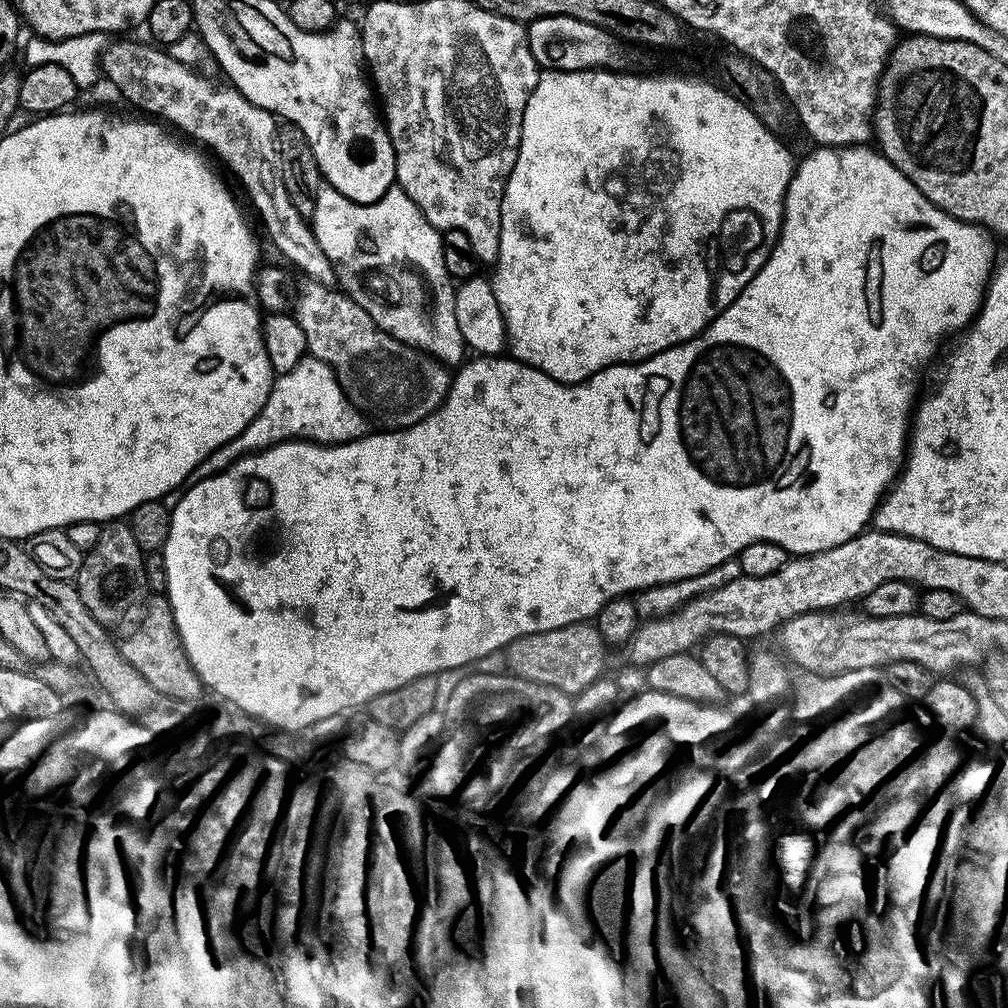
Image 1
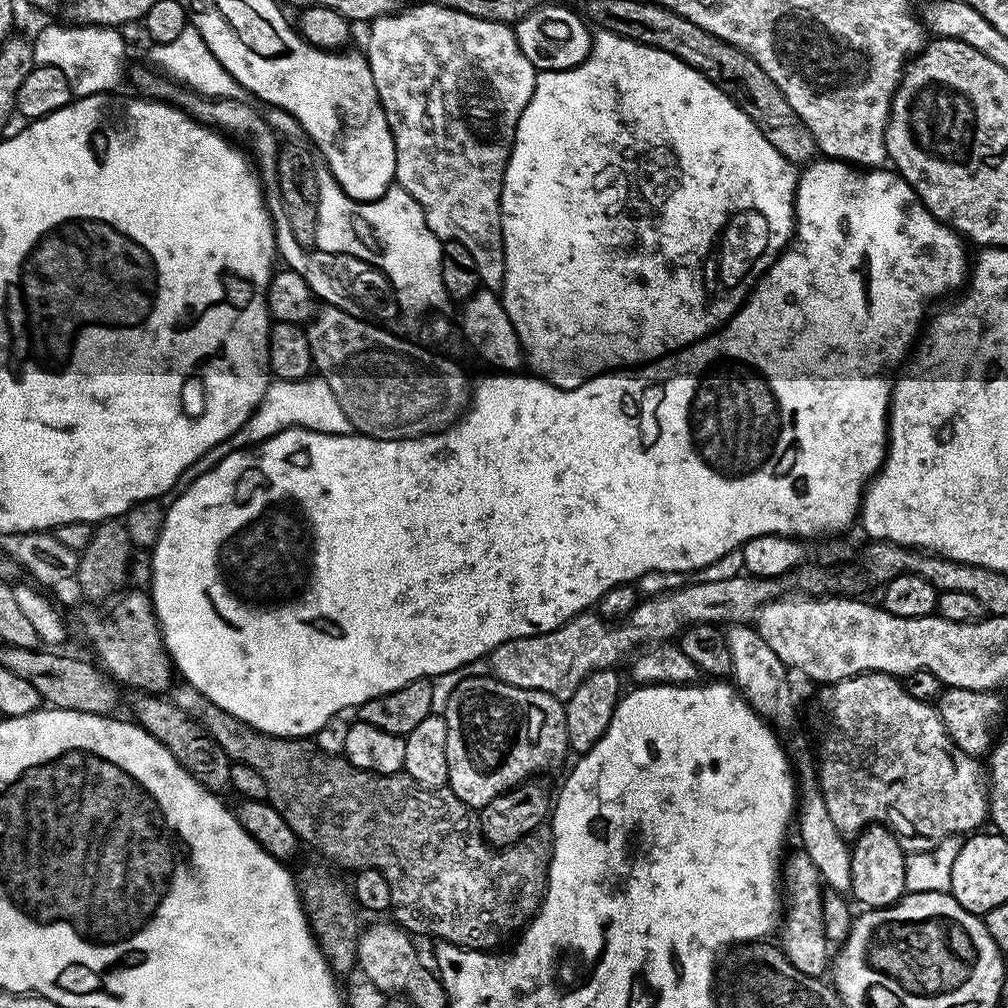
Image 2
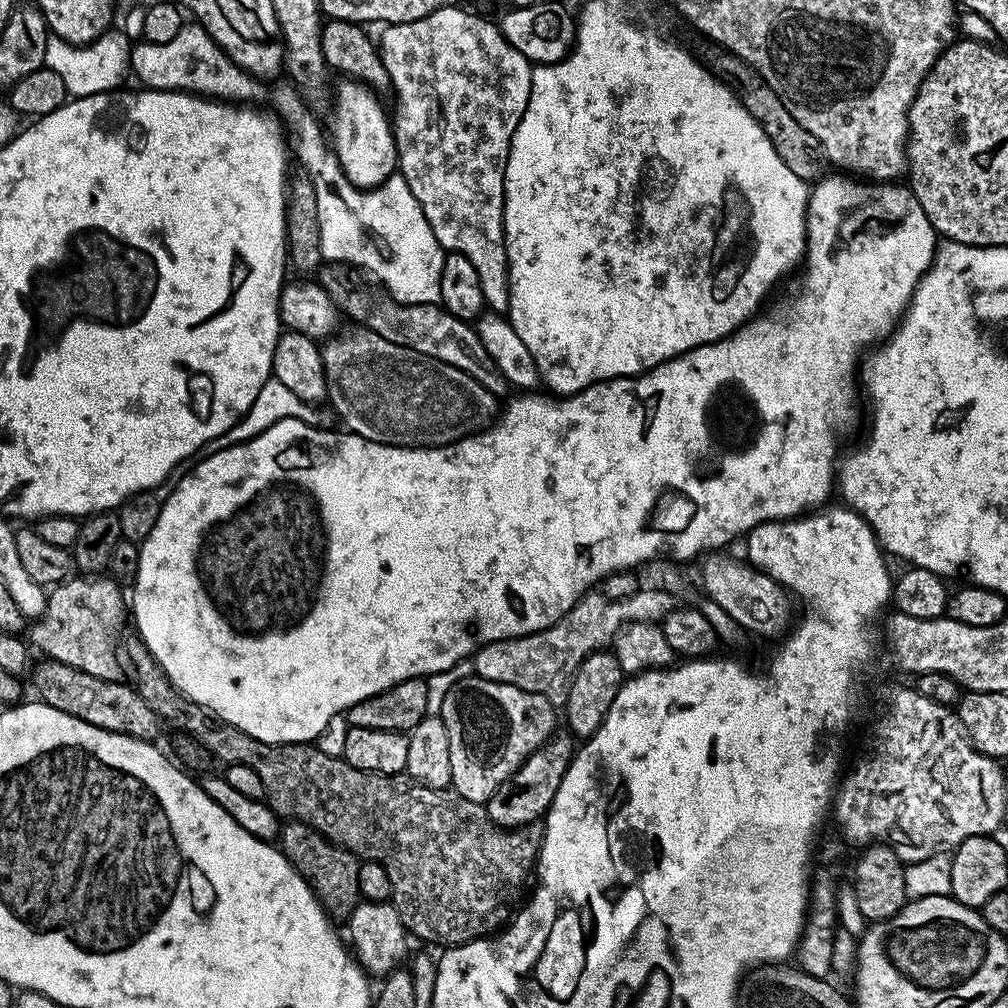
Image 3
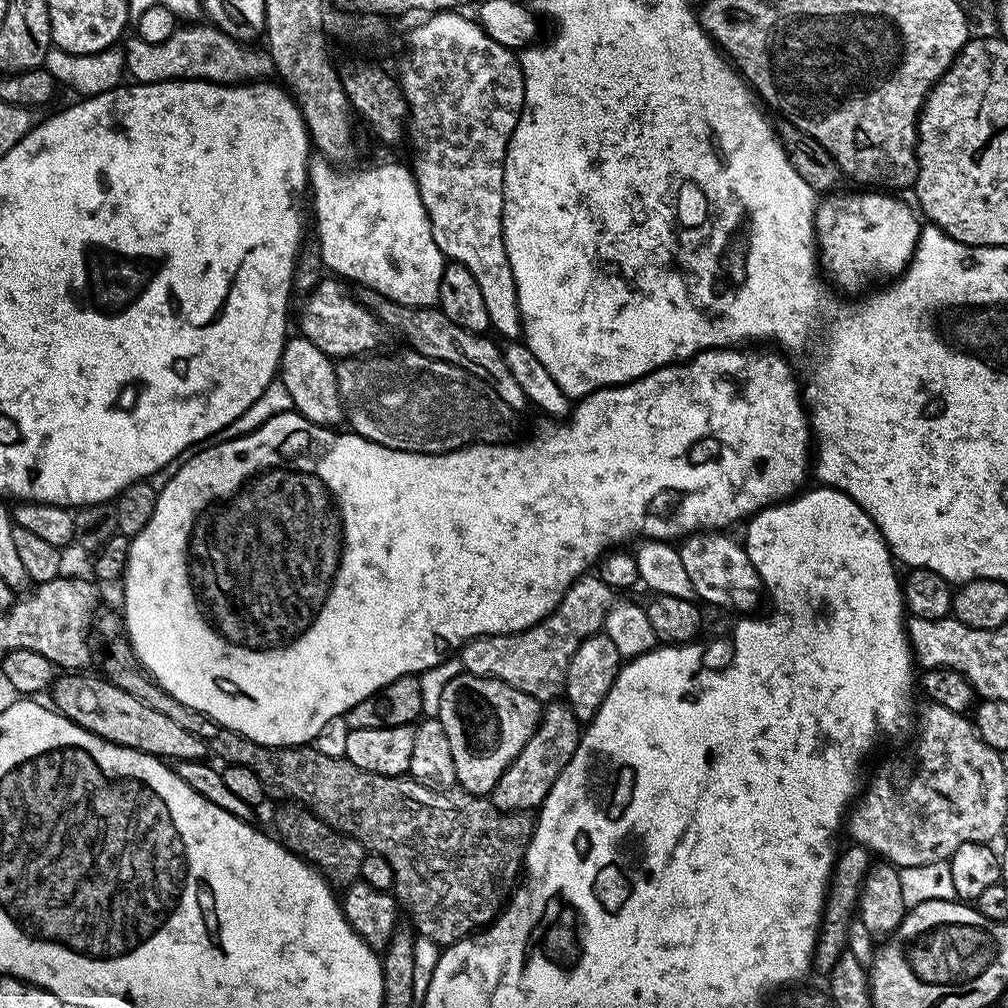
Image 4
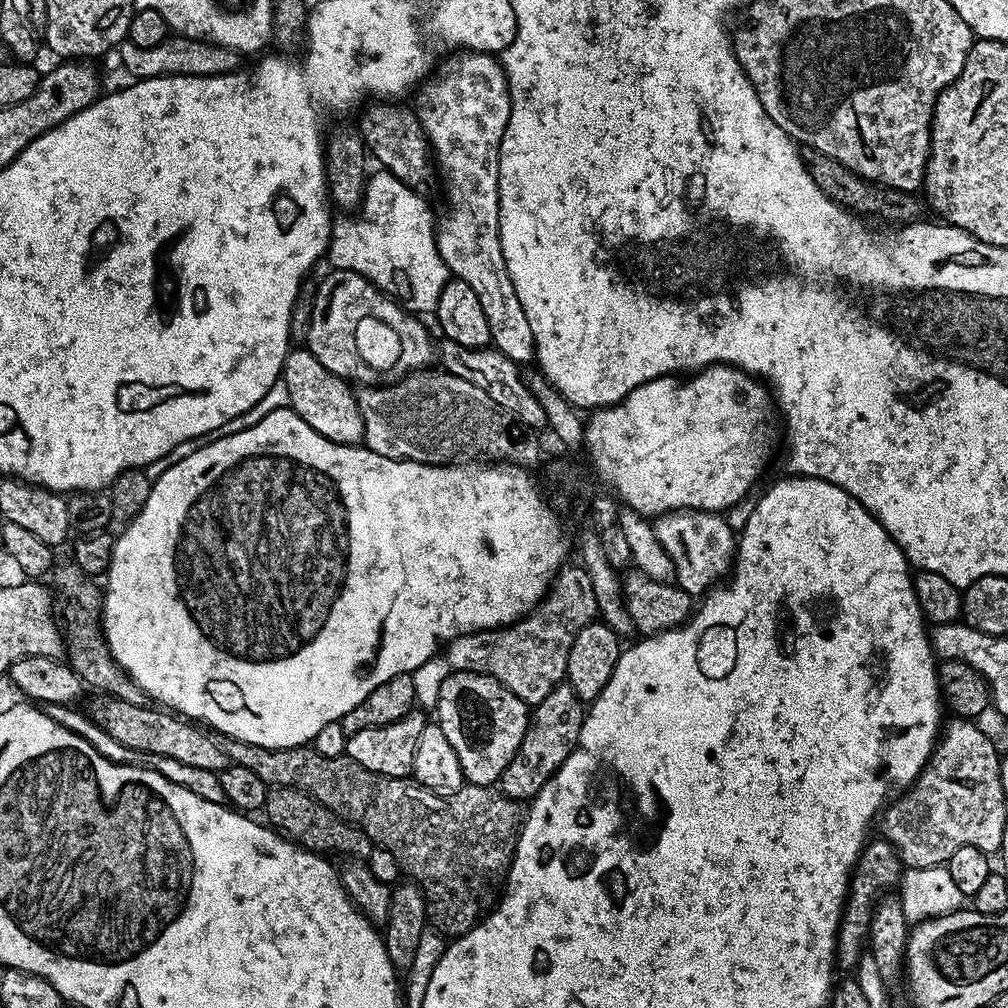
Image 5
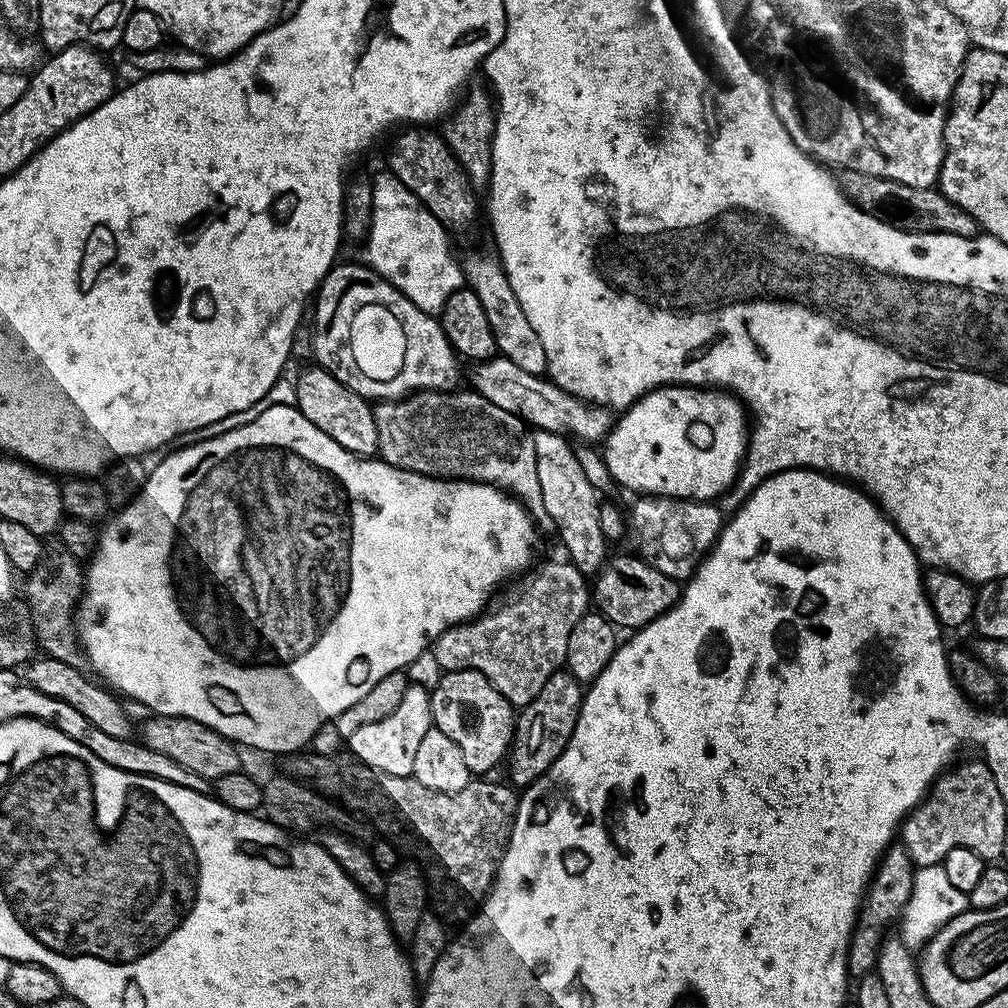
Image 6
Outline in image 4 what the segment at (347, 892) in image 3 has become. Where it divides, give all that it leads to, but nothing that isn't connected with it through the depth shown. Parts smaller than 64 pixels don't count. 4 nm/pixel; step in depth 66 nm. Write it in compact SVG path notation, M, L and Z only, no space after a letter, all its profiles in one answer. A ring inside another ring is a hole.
M284 802L277 808L280 809L276 812L274 832L281 844L304 859L307 864L311 864L333 886L347 886L360 879L362 858L366 855L362 842L334 830L309 808L303 808L300 804Z

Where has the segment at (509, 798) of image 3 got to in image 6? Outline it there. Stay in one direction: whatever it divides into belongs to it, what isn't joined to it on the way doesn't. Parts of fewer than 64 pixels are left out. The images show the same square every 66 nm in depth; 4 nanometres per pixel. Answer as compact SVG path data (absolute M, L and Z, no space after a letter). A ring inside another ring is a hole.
M561 670L550 674L546 686L538 690L538 698L534 698L534 702L519 709L516 734L512 738L510 749L512 765L508 768L509 778L507 777L517 789L523 790L538 778L542 778L542 774L546 774L546 770L554 766L562 750L566 750L574 734L574 726L578 726L585 691L585 685L580 684L578 678L574 678L574 674Z

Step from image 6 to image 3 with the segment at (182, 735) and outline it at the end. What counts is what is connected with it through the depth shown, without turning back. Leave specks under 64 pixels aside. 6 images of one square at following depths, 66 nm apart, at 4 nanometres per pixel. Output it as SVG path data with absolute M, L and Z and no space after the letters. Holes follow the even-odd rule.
M44 658L41 661L41 664L39 661L35 665L30 680L36 683L36 692L40 695L37 697L43 703L54 706L54 710L62 710L62 714L82 718L82 722L90 722L90 726L98 726L102 730L126 734L139 740L157 739L156 735L162 729L161 718L150 710L150 706L146 706L146 702L142 702L131 684L94 678L94 674L86 674L86 670L78 670L57 660Z

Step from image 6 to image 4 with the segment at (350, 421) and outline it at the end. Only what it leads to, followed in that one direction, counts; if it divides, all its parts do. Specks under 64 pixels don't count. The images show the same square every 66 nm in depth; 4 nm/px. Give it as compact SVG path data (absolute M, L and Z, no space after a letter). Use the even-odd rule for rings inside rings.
M292 334L284 341L284 349L280 355L278 379L286 386L286 394L290 394L292 407L310 422L325 426L336 426L339 420L345 419L344 405L340 402L336 364L333 357L328 356L314 342L310 342L303 334Z

